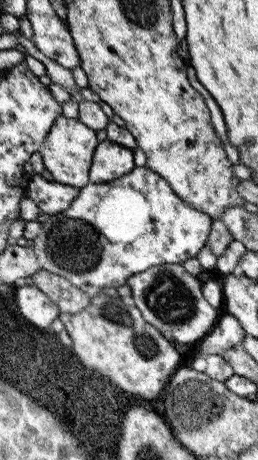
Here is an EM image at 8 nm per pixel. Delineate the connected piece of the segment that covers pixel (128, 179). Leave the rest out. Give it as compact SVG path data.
M136 167L125 176L106 183L88 182L79 189L68 209L56 213L42 223L33 248L41 269L65 277L91 298L102 294L104 287L118 288L135 273L162 264L181 264L195 258L206 246L212 229L212 217L182 201L177 193L154 170Z

